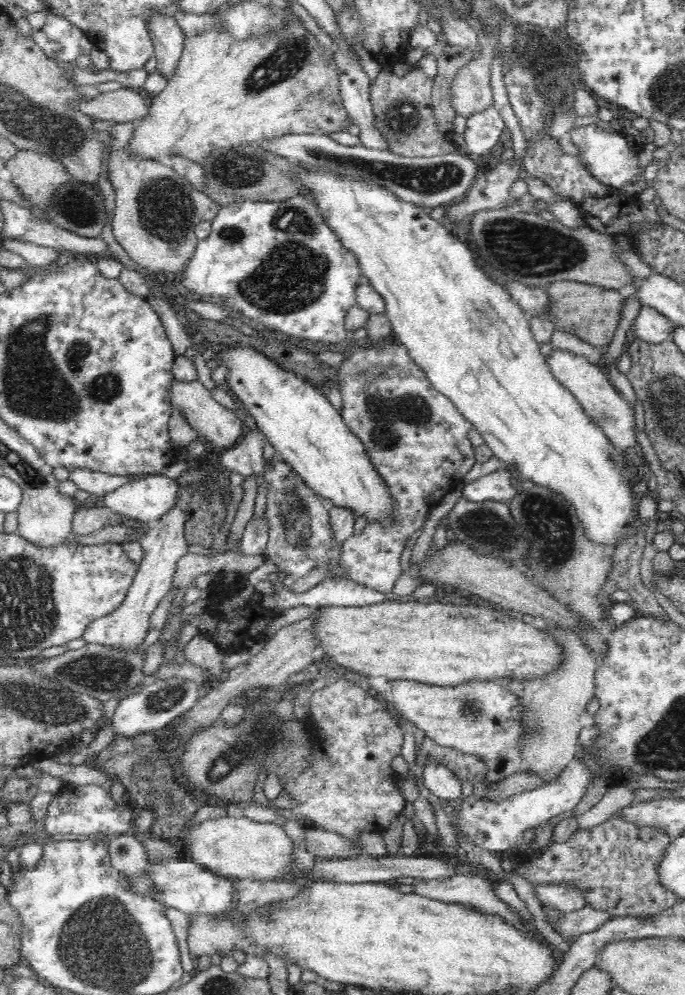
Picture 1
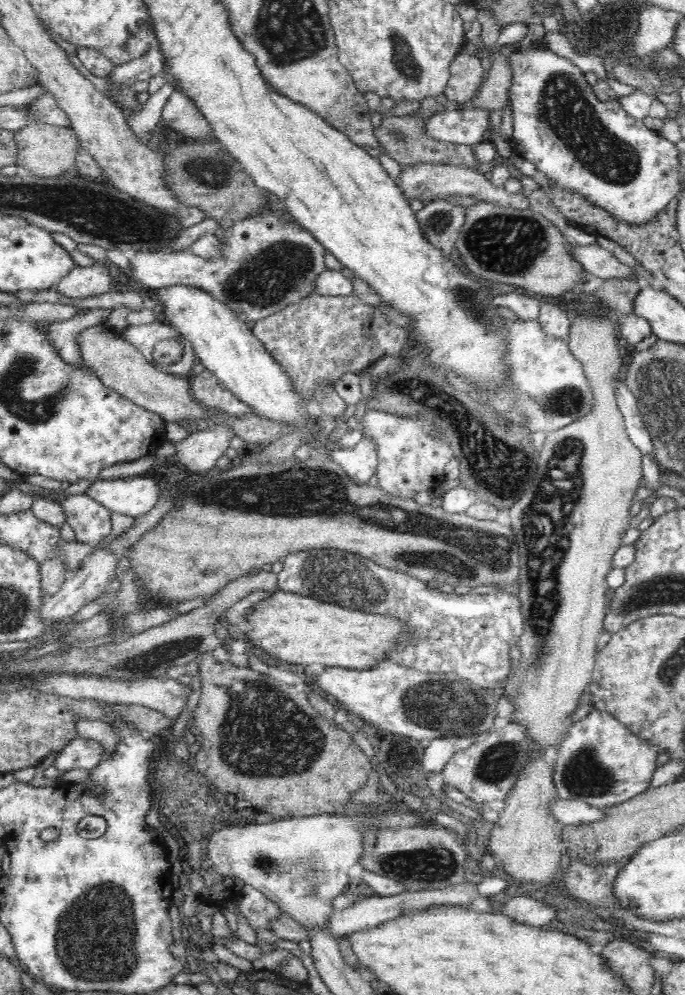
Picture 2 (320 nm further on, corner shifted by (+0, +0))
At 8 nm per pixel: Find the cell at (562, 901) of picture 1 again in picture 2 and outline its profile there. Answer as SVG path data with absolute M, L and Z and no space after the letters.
M514 896L508 898L504 910L500 913L520 924L542 927L556 918L558 908L545 900L536 900L530 896Z

